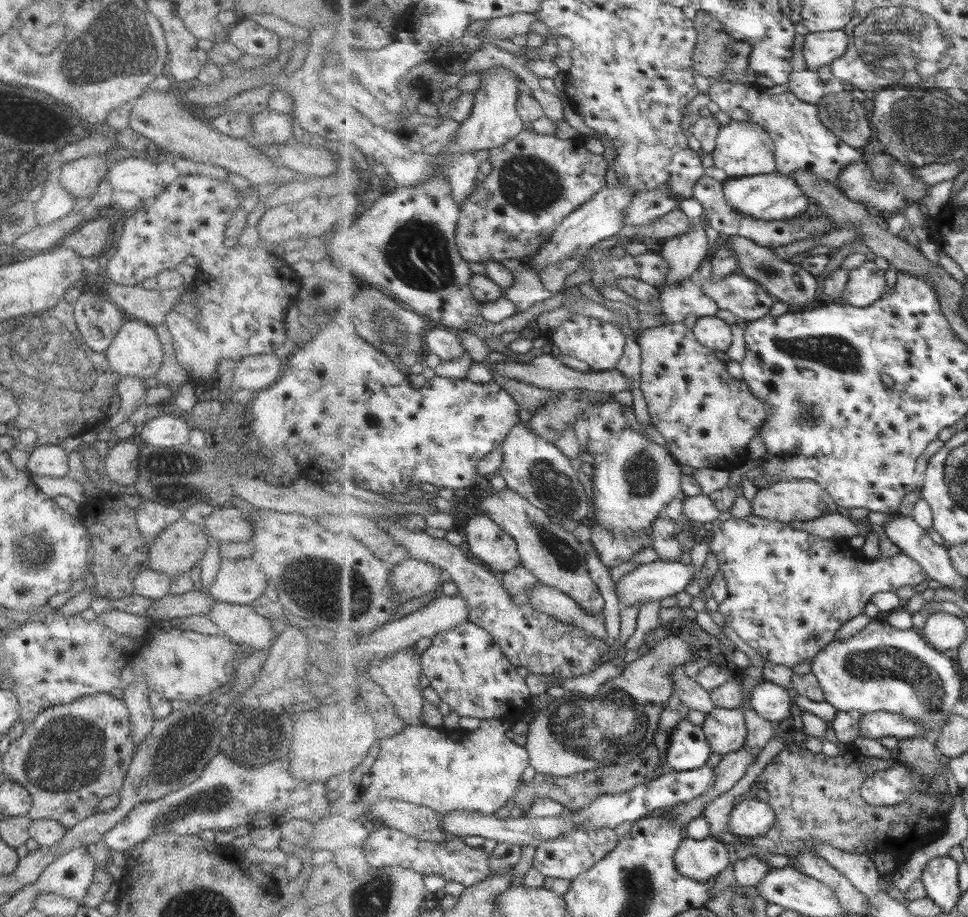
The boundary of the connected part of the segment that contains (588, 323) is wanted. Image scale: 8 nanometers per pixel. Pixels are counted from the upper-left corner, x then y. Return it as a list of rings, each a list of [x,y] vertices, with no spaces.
[[[573,316],[571,320],[566,320],[549,339],[558,345],[564,354],[586,361],[592,370],[598,372],[616,370],[621,358],[626,354],[629,341],[619,326],[590,316]]]

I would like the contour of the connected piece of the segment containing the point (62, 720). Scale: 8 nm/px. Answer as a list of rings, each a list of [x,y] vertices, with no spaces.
[[[97,693],[82,696],[69,704],[46,708],[32,723],[26,724],[24,734],[12,740],[2,757],[2,767],[6,778],[24,786],[32,796],[32,807],[27,813],[32,820],[50,819],[69,829],[98,813],[98,805],[104,797],[121,791],[136,750],[131,738],[129,712],[123,699],[118,700],[110,693]]]

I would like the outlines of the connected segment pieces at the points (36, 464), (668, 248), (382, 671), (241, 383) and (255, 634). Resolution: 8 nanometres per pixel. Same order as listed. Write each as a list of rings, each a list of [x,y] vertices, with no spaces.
[[[63,444],[60,445],[35,445],[28,457],[27,467],[32,474],[43,474],[52,478],[68,476],[68,452]]]
[[[703,219],[693,222],[689,234],[671,239],[663,246],[661,256],[670,262],[670,273],[666,279],[668,284],[678,284],[690,276],[698,275],[698,268],[706,261],[711,252],[710,238],[706,232]]]
[[[406,648],[392,658],[385,658],[375,663],[371,663],[365,669],[366,673],[372,676],[373,680],[388,694],[393,701],[399,716],[408,724],[419,724],[420,717],[426,708],[426,698],[424,698],[424,686],[422,686],[422,676],[424,676],[423,656],[416,654],[412,648]]]
[[[260,353],[236,360],[233,382],[239,388],[261,391],[282,376],[282,362],[275,353]]]
[[[217,601],[206,616],[218,625],[224,636],[255,651],[270,649],[276,640],[271,617],[258,614],[251,604]]]

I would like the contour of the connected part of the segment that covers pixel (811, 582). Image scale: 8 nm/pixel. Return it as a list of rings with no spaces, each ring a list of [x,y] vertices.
[[[756,514],[748,519],[736,519],[736,517],[733,517],[719,523],[713,535],[714,537],[710,543],[709,550],[717,555],[720,562],[720,569],[726,574],[726,578],[728,578],[728,590],[730,590],[730,598],[728,598],[726,602],[719,603],[717,613],[718,620],[721,624],[731,626],[744,642],[757,648],[765,659],[772,660],[774,663],[782,666],[790,666],[791,668],[810,659],[814,661],[831,642],[837,640],[836,634],[840,632],[840,628],[842,628],[846,622],[850,622],[852,618],[856,618],[856,616],[860,616],[860,614],[865,614],[866,606],[868,606],[870,602],[873,602],[873,598],[876,594],[879,592],[898,592],[898,590],[904,588],[904,586],[922,584],[929,576],[925,567],[921,565],[921,562],[912,558],[908,553],[900,552],[892,557],[882,556],[882,558],[868,560],[864,558],[862,552],[856,551],[849,546],[847,541],[839,542],[836,539],[825,539],[810,533],[810,531],[792,527],[790,523],[767,519]]]

